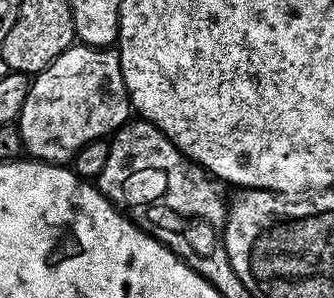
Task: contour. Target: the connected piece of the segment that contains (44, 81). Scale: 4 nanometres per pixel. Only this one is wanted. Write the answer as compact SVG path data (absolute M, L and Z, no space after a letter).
M72 44L65 52L61 52L61 56L57 56L57 60L53 60L53 64L49 64L41 73L34 75L29 92L25 96L25 104L19 113L17 125L23 149L32 159L67 164L82 146L114 134L132 117L132 114L125 80L121 76L118 49Z

